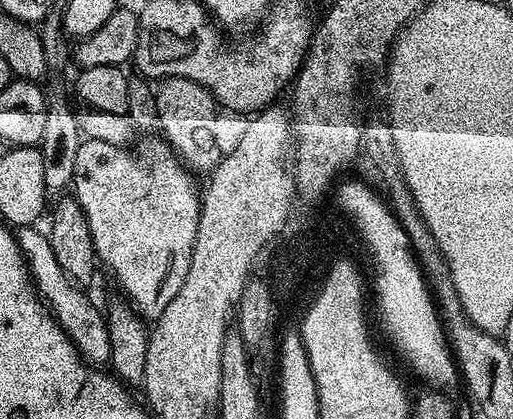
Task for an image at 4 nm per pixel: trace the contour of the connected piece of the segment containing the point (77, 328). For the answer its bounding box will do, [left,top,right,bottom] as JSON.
[17,225,111,368]

